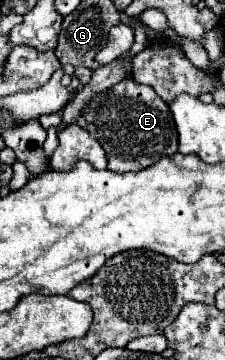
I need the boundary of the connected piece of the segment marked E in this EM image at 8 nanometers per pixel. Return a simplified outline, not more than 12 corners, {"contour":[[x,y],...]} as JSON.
{"contour":[[122,79],[76,123],[110,171],[140,171],[178,149],[168,105]]}

